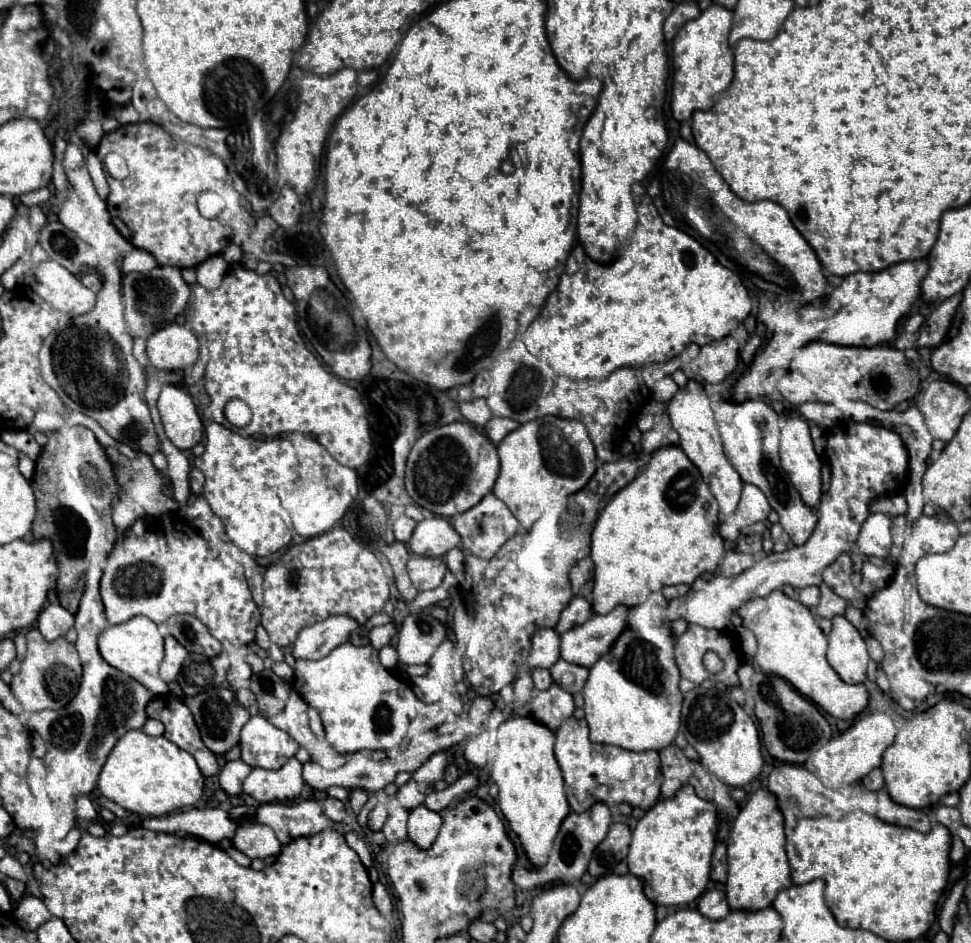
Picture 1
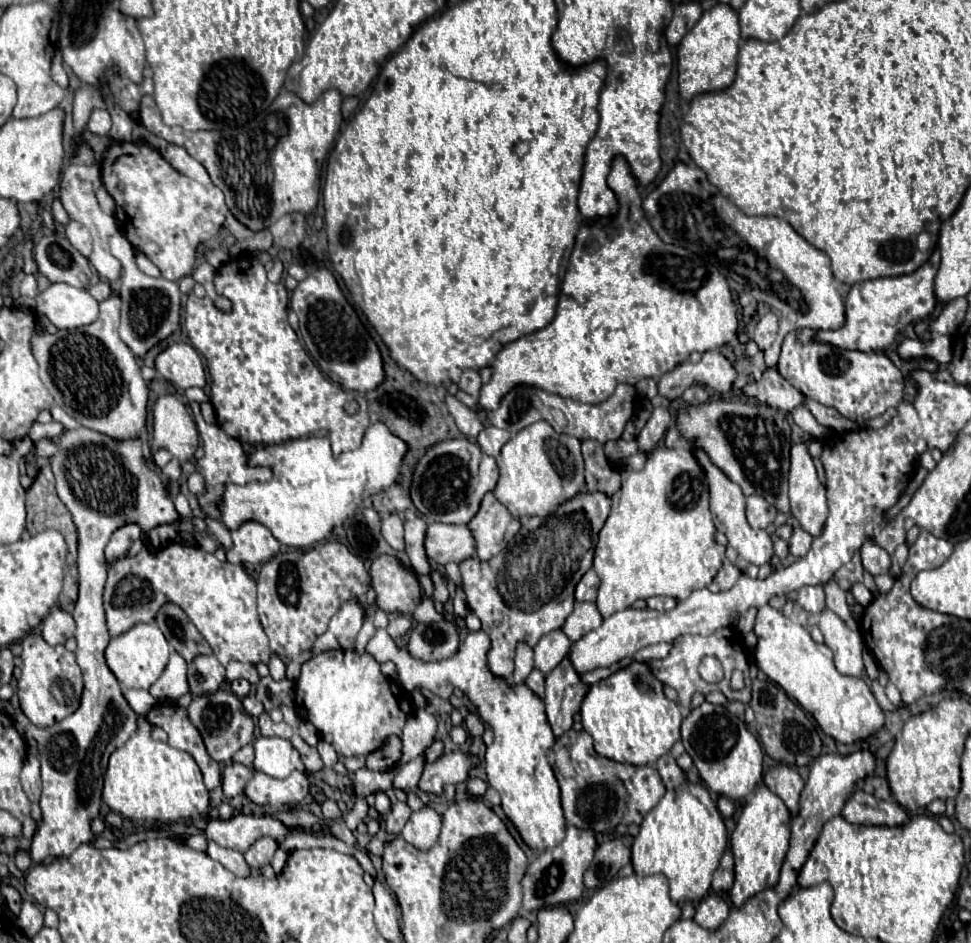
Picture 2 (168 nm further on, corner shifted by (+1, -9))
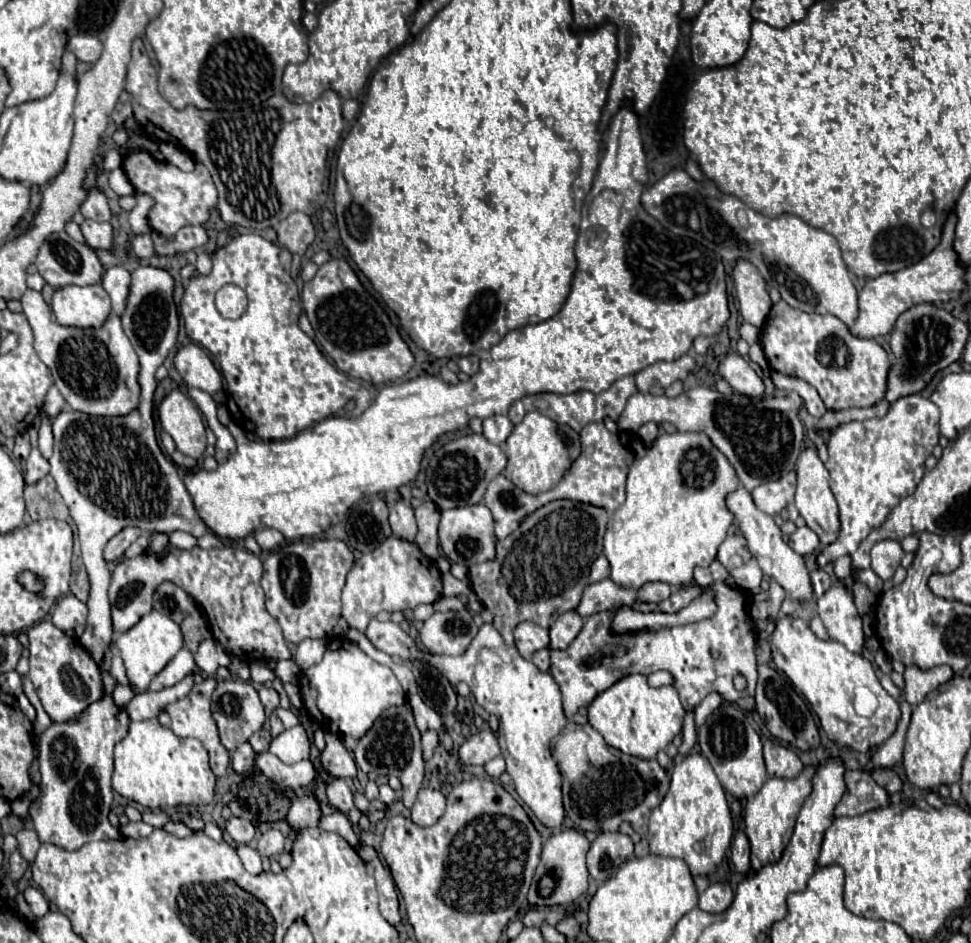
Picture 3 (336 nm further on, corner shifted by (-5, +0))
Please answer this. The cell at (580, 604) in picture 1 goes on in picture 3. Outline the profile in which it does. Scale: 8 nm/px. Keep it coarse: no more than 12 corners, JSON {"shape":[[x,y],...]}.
{"shape":[[611,578],[585,588],[577,612],[595,612],[633,604],[637,592],[619,588]]}

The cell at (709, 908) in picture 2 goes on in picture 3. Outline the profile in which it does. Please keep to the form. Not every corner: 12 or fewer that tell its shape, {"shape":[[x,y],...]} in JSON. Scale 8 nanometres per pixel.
{"shape":[[727,882],[709,884],[699,894],[699,908],[719,914],[731,906]]}

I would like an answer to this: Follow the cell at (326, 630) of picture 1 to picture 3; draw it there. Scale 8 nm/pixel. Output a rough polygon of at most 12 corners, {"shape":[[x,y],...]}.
{"shape":[[391,534],[347,574],[343,618],[441,596],[437,562]]}

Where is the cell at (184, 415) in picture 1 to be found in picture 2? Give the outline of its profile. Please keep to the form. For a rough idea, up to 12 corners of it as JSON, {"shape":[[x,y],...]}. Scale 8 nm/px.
{"shape":[[173,395],[153,405],[153,449],[187,461],[199,447],[189,407]]}

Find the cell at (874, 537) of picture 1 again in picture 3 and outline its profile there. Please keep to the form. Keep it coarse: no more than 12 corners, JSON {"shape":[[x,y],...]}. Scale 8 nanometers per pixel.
{"shape":[[881,540],[871,550],[871,568],[891,580],[903,550],[897,540]]}

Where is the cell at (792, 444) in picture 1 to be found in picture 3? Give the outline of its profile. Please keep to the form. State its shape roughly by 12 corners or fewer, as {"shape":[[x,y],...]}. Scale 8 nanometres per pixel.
{"shape":[[815,450],[797,462],[795,506],[821,544],[839,534],[829,472]]}

